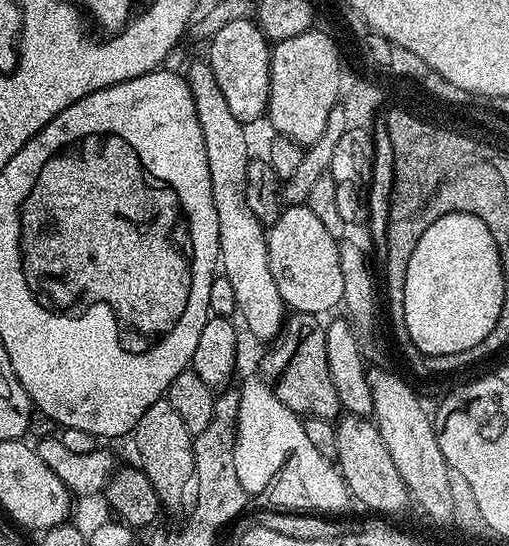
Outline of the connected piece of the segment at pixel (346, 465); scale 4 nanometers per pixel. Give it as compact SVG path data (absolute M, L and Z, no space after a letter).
M343 415L335 423L337 467L351 497L370 510L382 514L400 514L411 505L411 498L400 478L392 456L388 454L377 425L367 417Z

